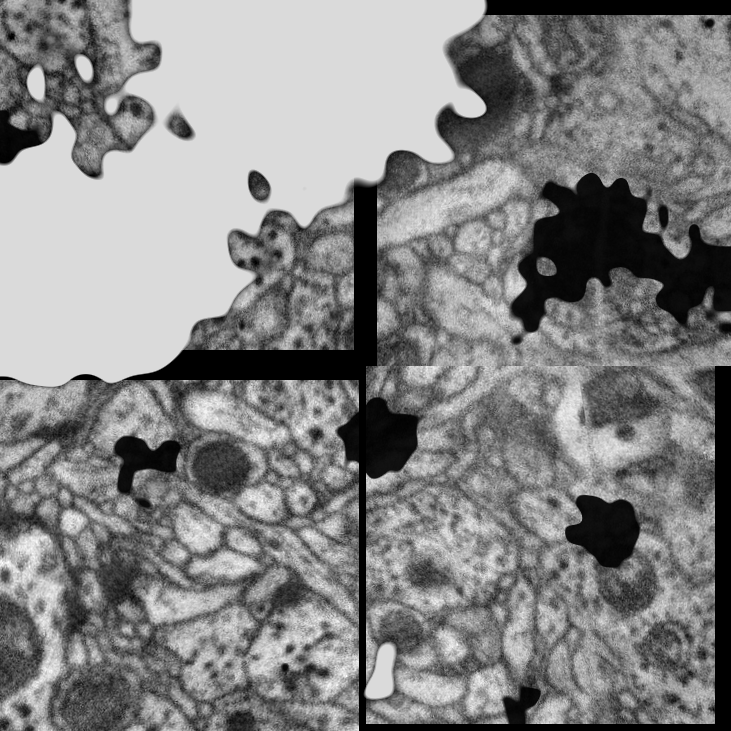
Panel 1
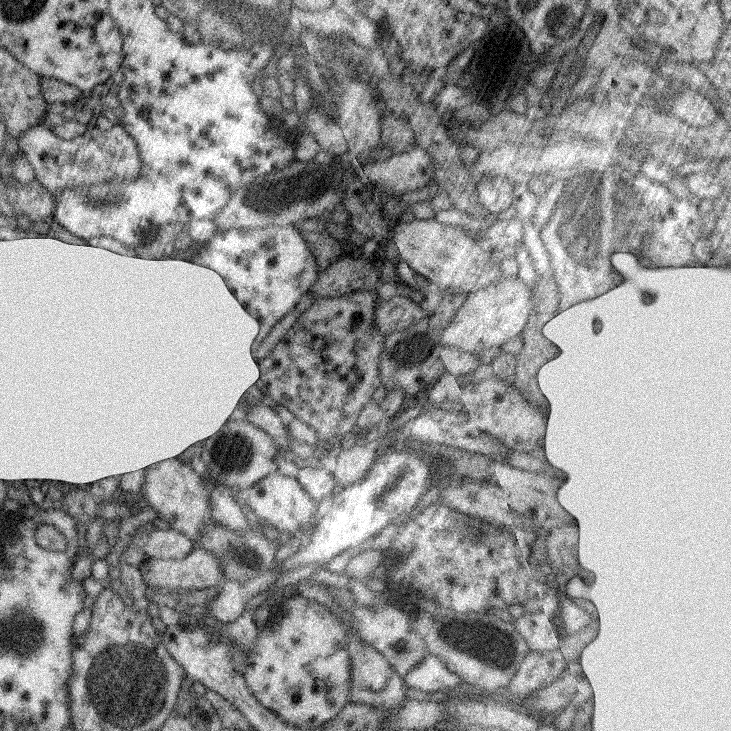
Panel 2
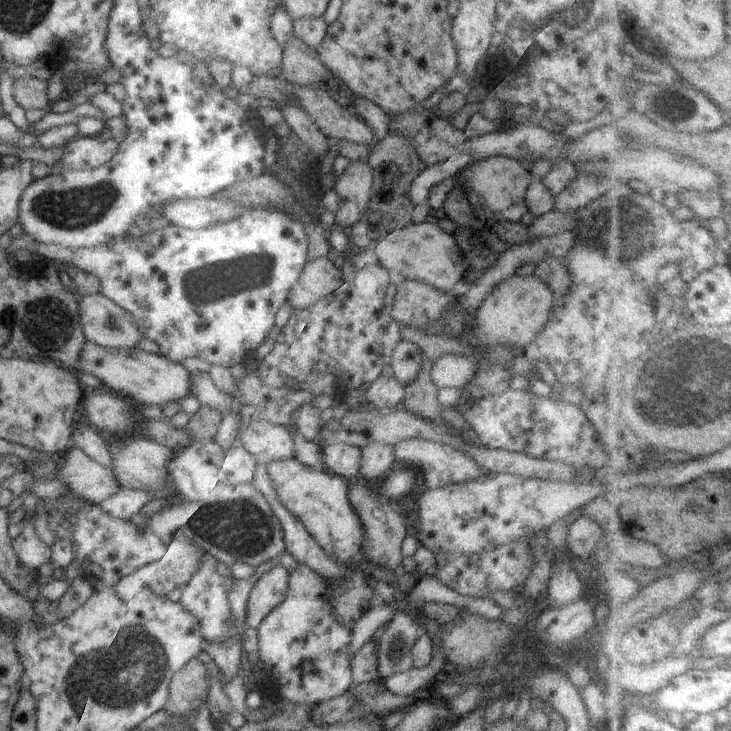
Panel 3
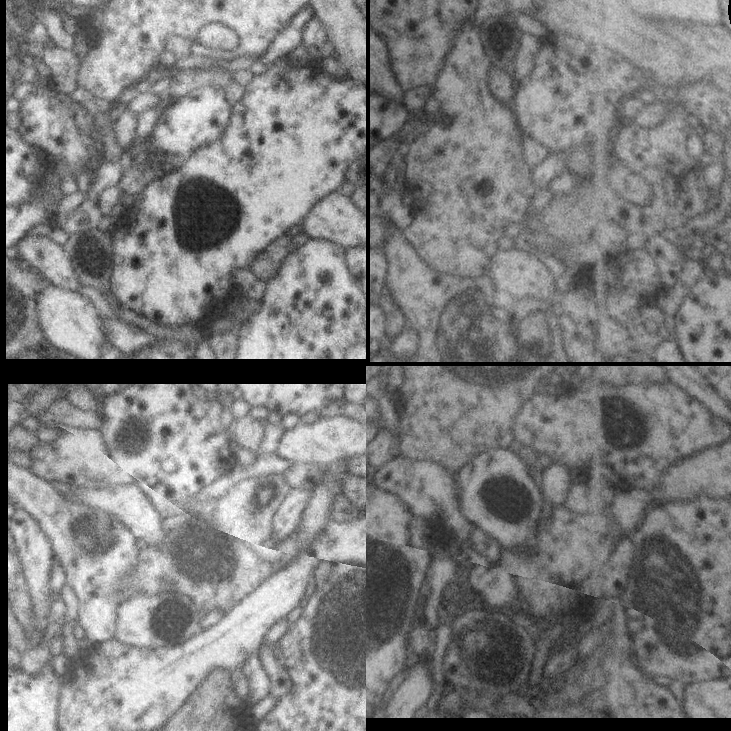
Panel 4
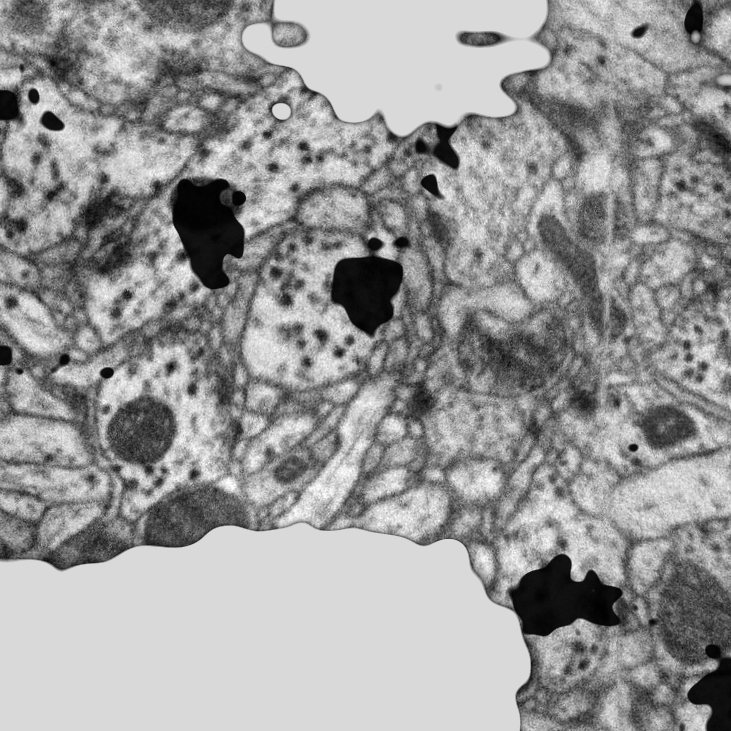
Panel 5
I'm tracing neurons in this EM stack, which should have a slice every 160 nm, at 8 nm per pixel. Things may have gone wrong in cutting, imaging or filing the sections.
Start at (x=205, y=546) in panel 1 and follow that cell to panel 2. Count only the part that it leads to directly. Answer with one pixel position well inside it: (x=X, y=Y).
(x=174, y=491)

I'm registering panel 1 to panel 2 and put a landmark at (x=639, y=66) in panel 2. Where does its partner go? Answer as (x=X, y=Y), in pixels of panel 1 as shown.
(x=659, y=114)

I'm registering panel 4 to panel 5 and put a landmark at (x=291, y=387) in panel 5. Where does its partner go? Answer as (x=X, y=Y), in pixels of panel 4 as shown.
(x=289, y=409)

